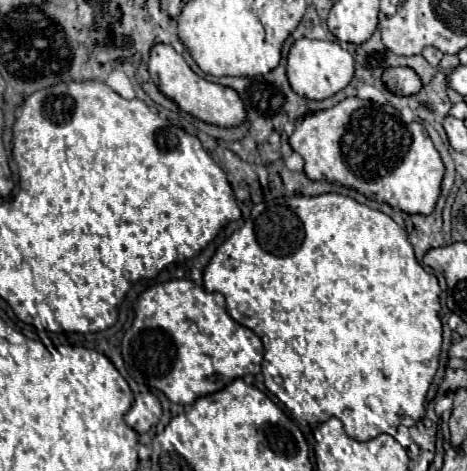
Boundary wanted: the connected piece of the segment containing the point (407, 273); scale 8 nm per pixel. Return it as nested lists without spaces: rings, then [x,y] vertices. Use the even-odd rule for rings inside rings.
[[[321,194],[321,196],[291,196],[291,198],[275,198],[271,202],[261,202],[251,210],[251,216],[245,224],[235,230],[213,254],[211,262],[205,268],[205,290],[221,292],[227,302],[229,316],[253,330],[263,346],[263,376],[265,386],[271,394],[275,394],[291,412],[291,416],[299,424],[321,424],[331,416],[339,418],[345,426],[345,432],[355,440],[371,440],[379,434],[395,436],[397,426],[413,426],[425,416],[425,396],[429,384],[437,372],[439,350],[441,350],[441,304],[439,294],[441,288],[437,278],[425,272],[415,260],[413,248],[409,244],[407,232],[387,214],[369,208],[367,204],[359,204],[357,200],[343,194]]]

